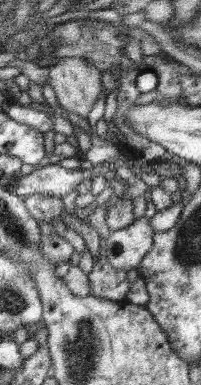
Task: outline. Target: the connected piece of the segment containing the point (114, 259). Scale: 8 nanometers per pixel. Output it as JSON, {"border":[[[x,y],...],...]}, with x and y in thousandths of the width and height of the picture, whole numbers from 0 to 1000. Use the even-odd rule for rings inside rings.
{"border":[[[741,561],[677,569],[622,595],[552,597],[547,613],[512,621],[512,668],[562,694],[632,706],[692,691],[751,652],[766,603]]]}

